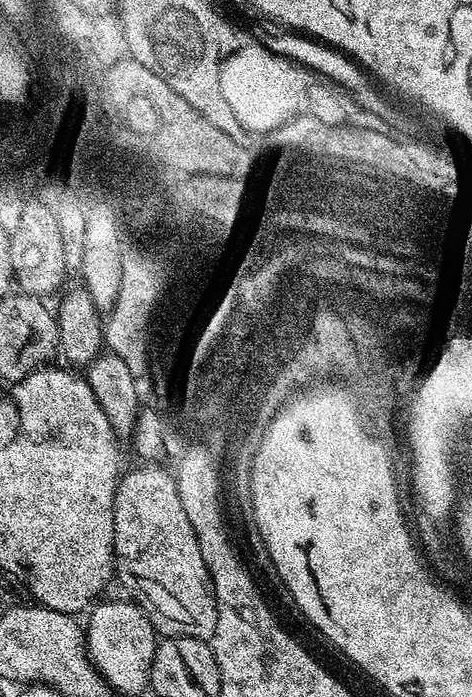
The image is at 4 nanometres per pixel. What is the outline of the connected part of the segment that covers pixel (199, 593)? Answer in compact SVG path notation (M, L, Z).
M144 462L139 466L141 468L132 468L129 472L127 469L116 485L116 501L112 507L116 551L115 575L132 591L131 599L148 616L161 637L189 636L192 639L211 641L214 626L218 622L216 595L210 570L206 570L202 550L198 550L194 526L190 526L190 518L186 518L186 510L182 510L182 498L178 498L176 477L168 468L169 473L166 469L159 468L161 465L156 462Z

